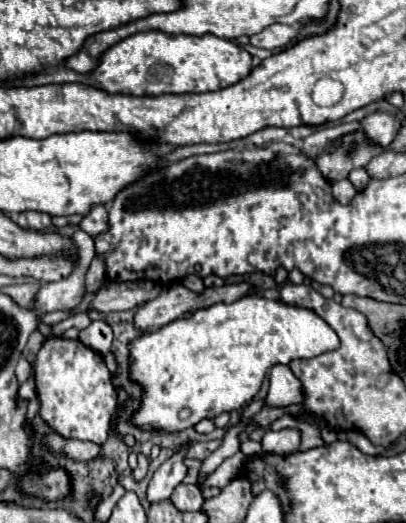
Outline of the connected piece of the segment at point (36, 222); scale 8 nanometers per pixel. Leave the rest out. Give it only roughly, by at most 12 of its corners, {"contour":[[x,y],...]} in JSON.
{"contour":[[23,212],[17,224],[47,230],[51,216],[45,212]]}

